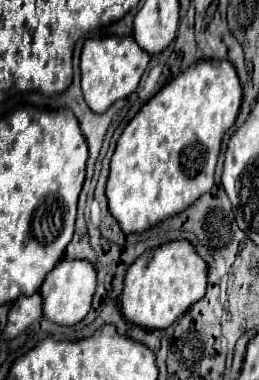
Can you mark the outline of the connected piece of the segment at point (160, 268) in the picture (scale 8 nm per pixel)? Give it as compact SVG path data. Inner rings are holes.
M169 241L157 249L145 251L125 275L125 289L121 295L121 313L127 321L143 327L143 329L167 329L179 315L183 315L195 301L205 295L207 287L207 263L195 253L189 241Z

